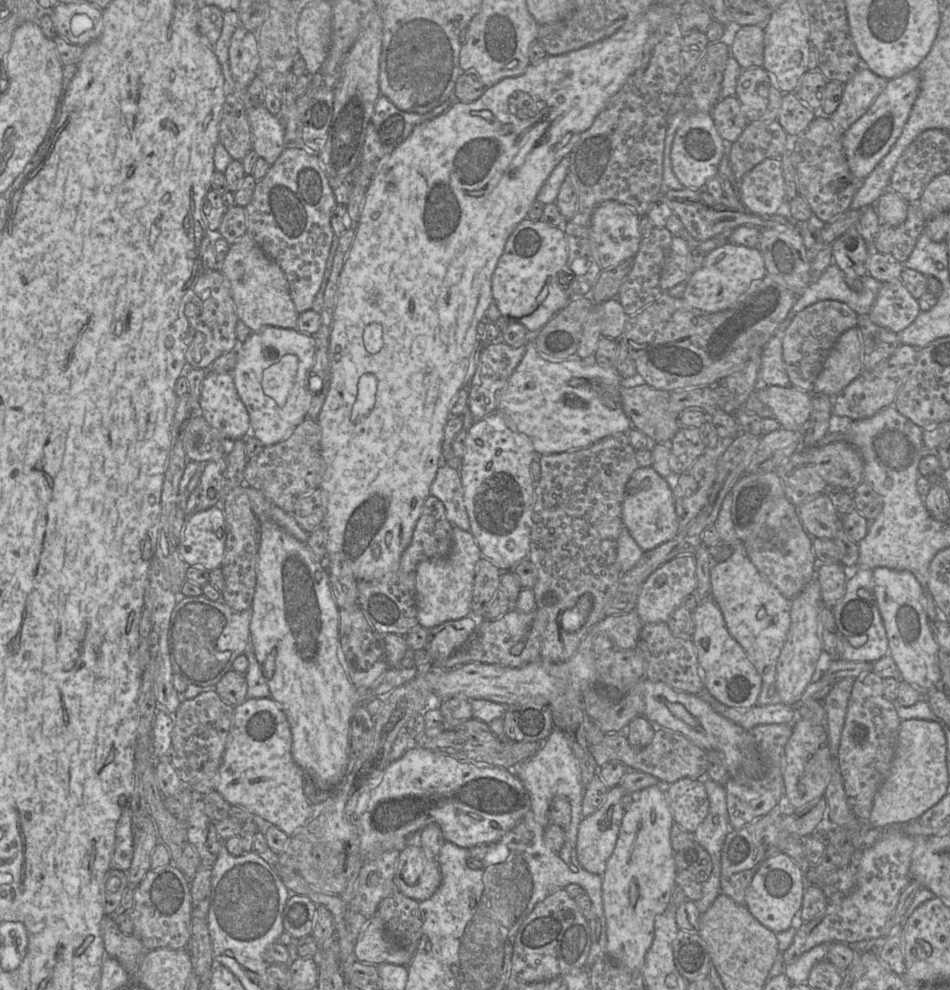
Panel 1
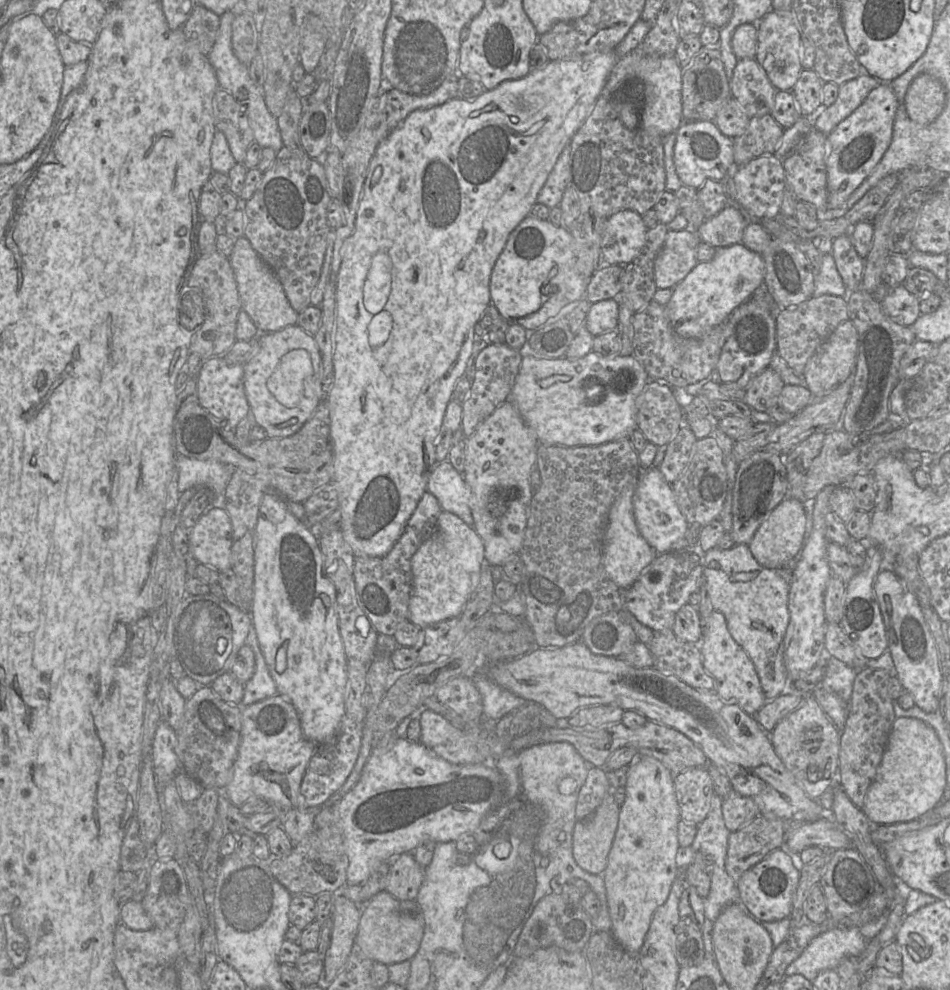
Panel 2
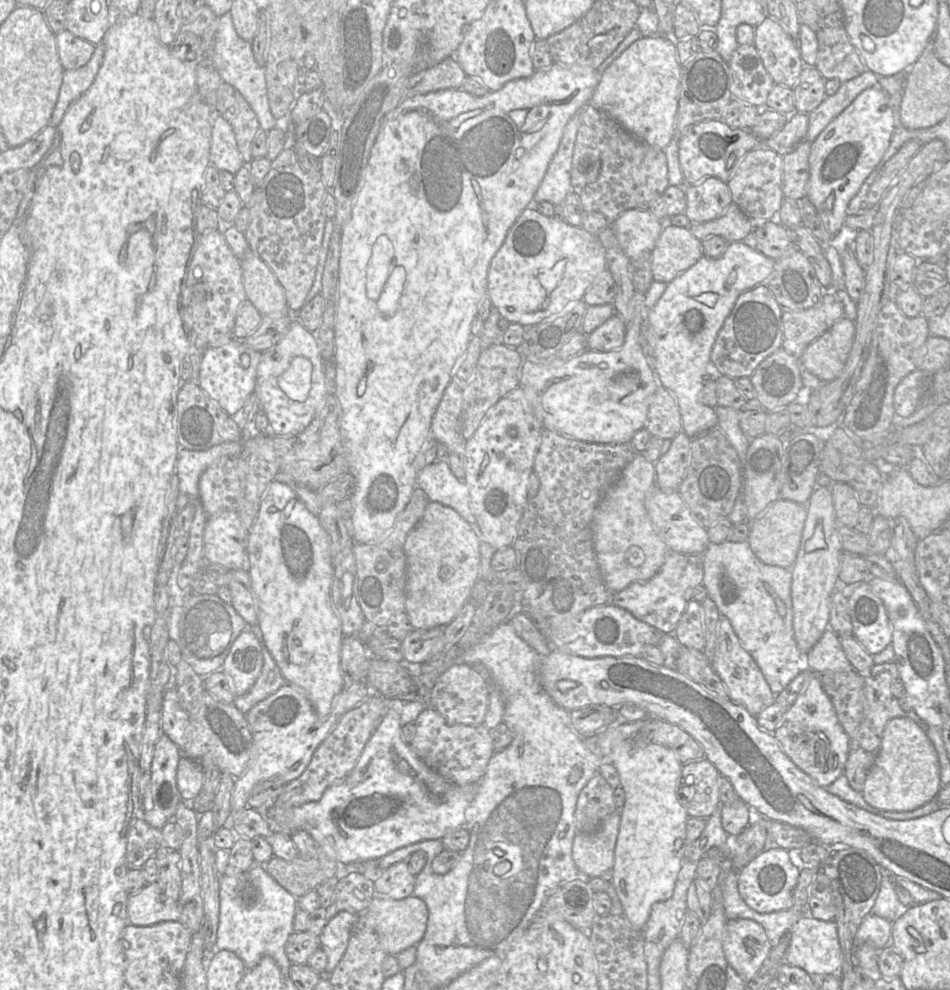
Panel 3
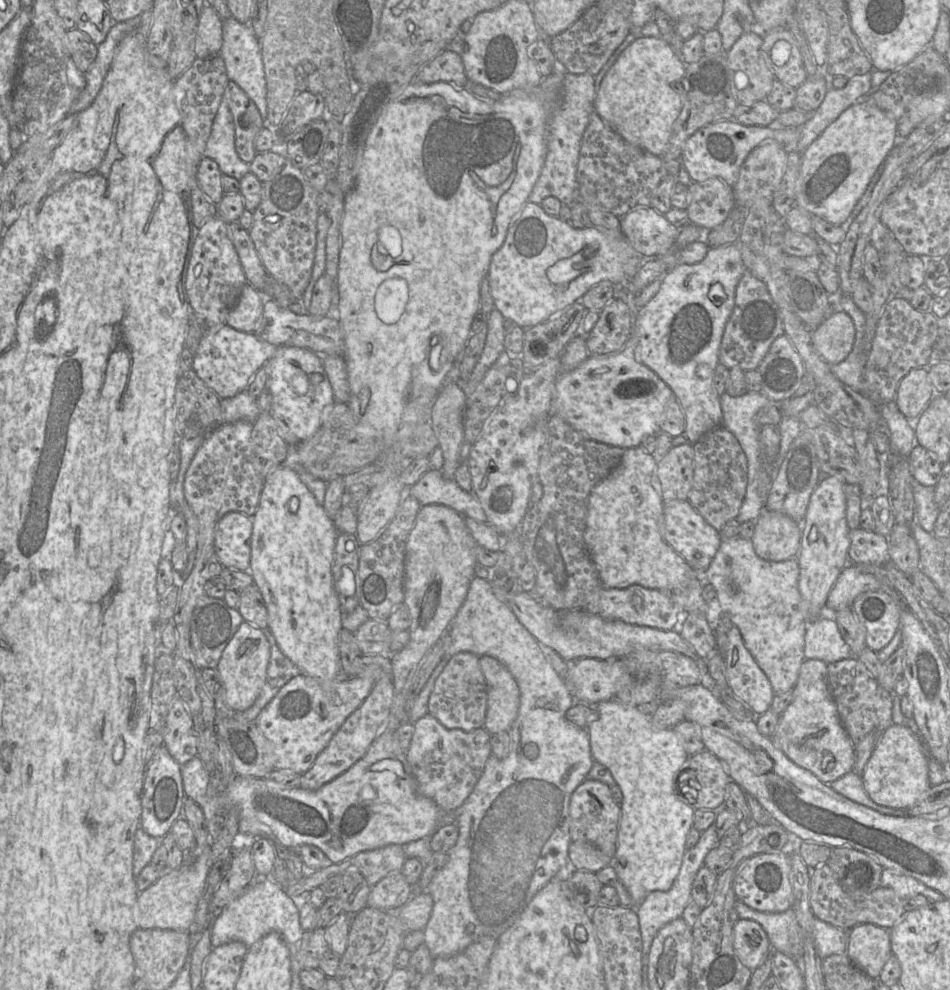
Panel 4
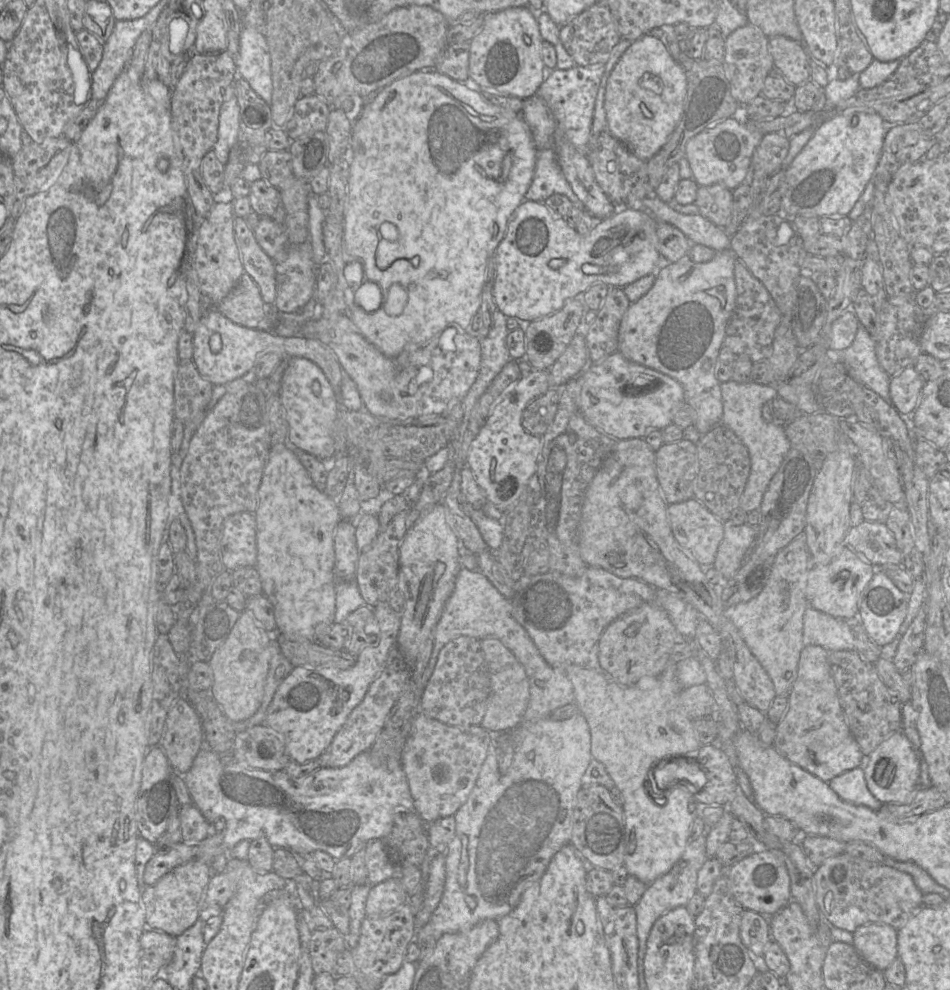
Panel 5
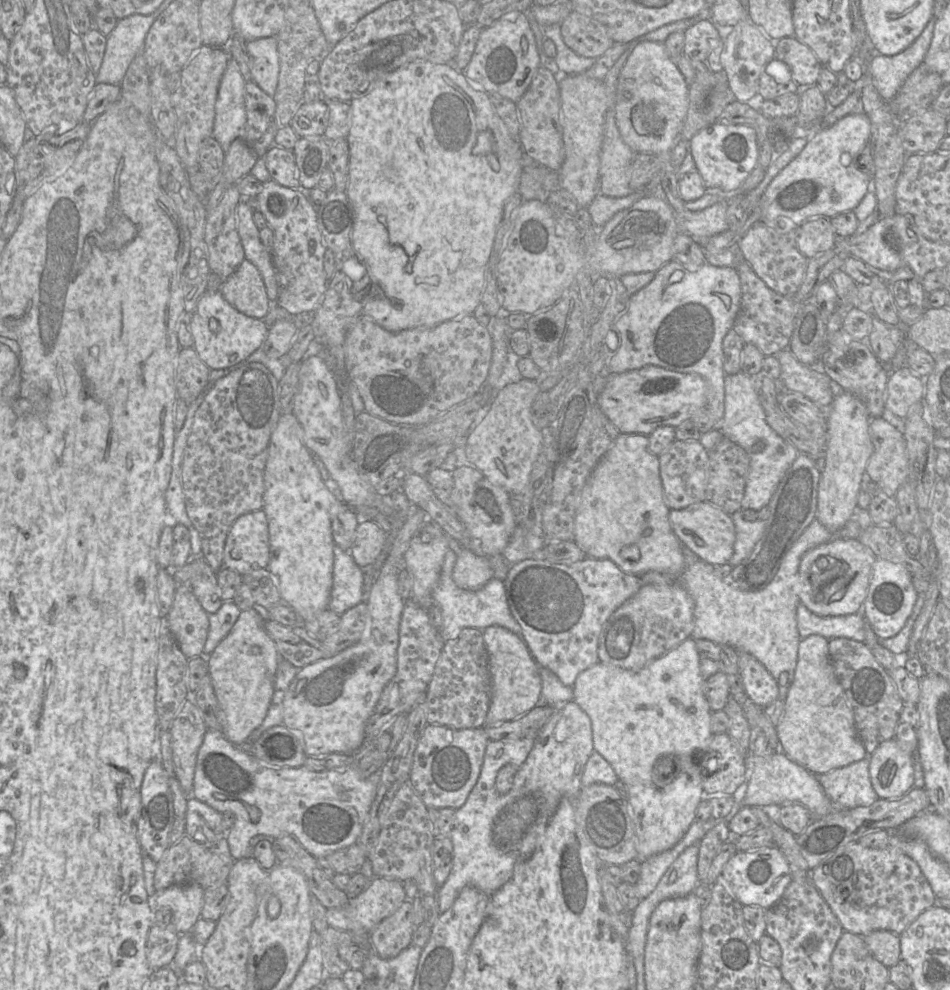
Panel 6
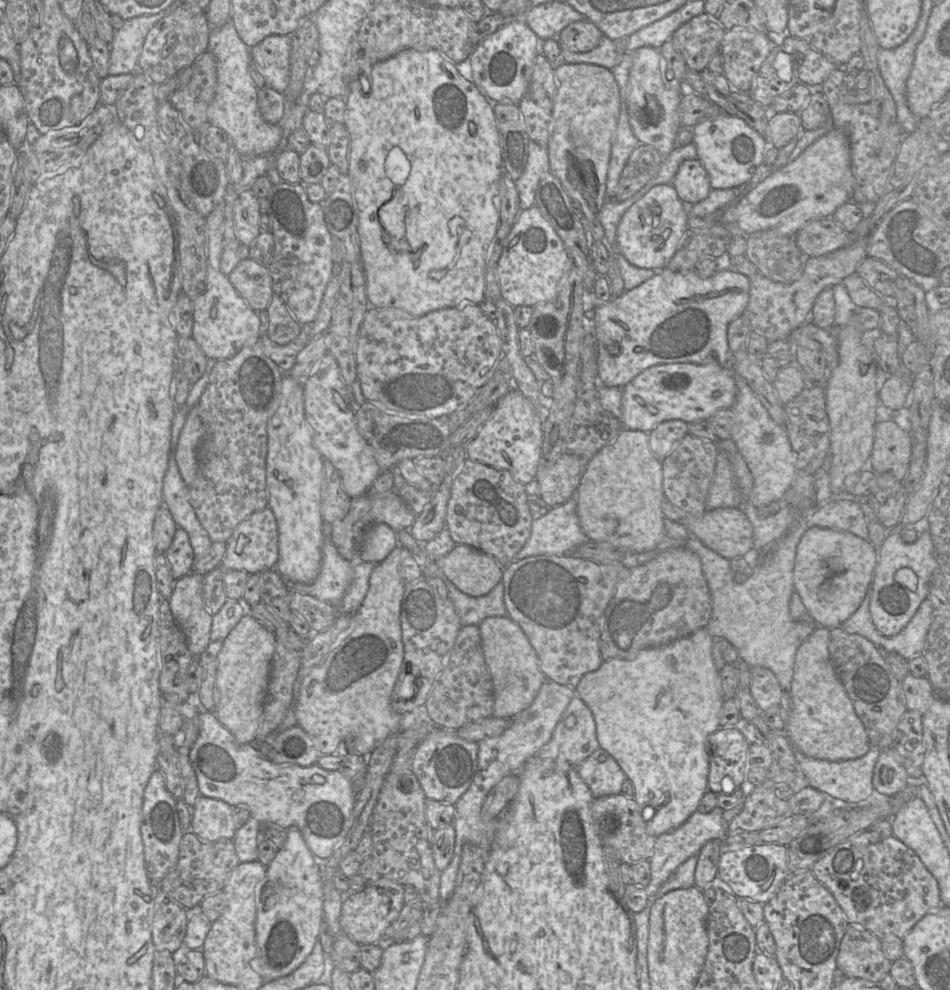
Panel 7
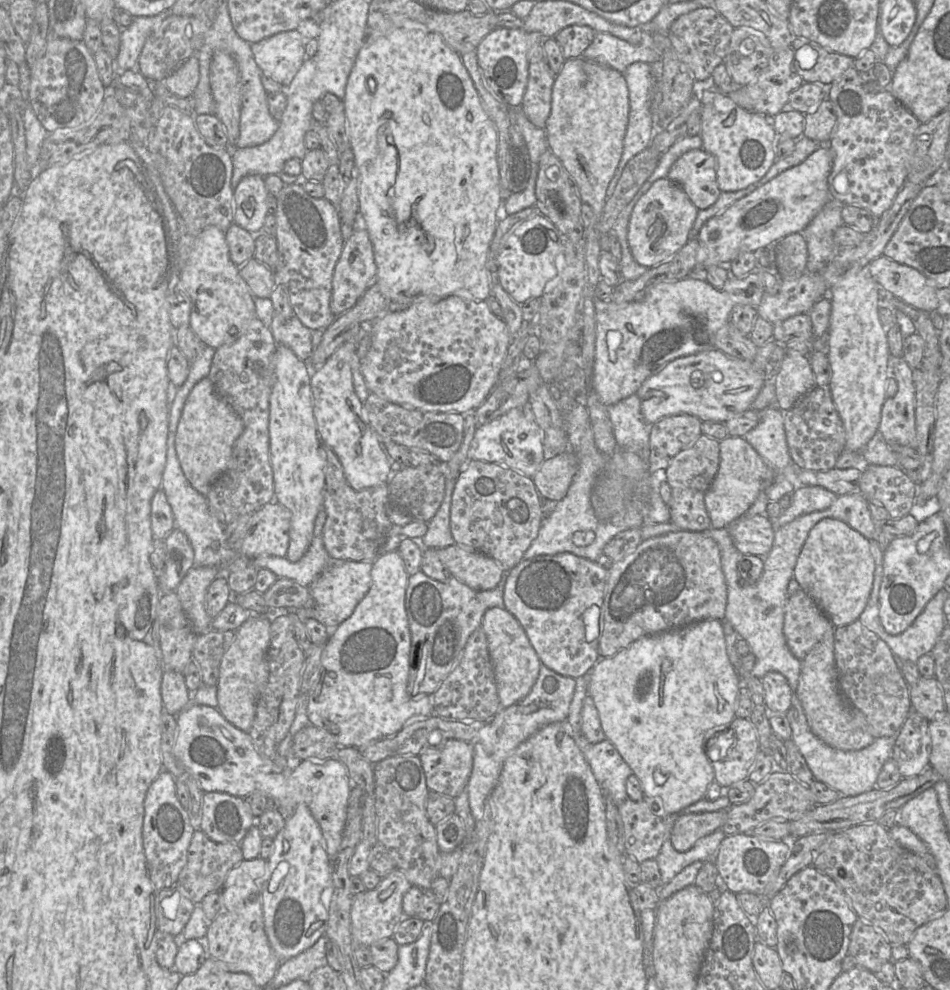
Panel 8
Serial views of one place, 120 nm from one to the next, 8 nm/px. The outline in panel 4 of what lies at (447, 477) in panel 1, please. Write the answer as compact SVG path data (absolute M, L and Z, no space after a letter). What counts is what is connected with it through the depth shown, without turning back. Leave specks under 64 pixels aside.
M429 468L407 492L415 497L421 506L443 504L463 517L487 522L484 510L474 494L462 489L454 479L445 478L441 470Z

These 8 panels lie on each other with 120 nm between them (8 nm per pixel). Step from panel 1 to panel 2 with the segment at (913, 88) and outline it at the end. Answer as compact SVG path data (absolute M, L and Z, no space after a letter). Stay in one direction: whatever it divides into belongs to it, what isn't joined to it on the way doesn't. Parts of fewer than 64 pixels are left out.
M881 82L858 108L827 135L827 209L842 208L851 193L879 163L892 140L897 107L898 101L892 87L887 82Z

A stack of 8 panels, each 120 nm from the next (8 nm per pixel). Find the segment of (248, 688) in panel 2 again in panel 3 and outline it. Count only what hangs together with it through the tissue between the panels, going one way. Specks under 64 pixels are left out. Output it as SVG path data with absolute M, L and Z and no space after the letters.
M249 625L247 628L256 636L261 645L263 666L260 675L251 689L244 695L236 697L233 702L236 708L243 714L247 714L257 703L274 694L287 683L265 645L259 625Z

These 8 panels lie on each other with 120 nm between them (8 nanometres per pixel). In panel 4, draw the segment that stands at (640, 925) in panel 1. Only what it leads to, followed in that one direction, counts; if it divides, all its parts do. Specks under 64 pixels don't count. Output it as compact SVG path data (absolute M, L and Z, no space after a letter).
M616 699L592 706L587 723L594 761L600 762L611 771L623 793L617 850L612 865L618 879L630 894L633 906L637 907L649 893L668 891L679 873L695 812L692 806L680 799L678 793L677 779L689 756L673 729L656 729L650 716L638 707L626 706Z

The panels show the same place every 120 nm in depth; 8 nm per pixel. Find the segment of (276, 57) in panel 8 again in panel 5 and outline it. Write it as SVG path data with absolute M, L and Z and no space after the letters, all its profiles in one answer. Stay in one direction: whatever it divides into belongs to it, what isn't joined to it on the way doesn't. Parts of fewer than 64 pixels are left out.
M242 26L235 65L238 76L244 78L257 95L271 105L271 59L262 29Z

